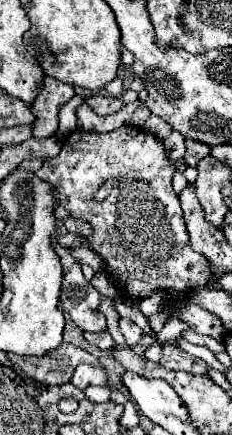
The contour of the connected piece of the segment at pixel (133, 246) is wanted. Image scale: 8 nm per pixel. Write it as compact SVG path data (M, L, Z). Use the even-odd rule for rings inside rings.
M123 125L111 133L69 133L63 141L61 153L53 159L45 159L43 167L35 171L35 177L53 187L53 197L69 211L71 217L87 221L91 225L93 235L87 239L89 249L93 249L105 261L105 265L109 265L105 271L117 279L117 285L123 287L119 291L125 297L141 301L157 291L165 291L169 301L175 303L185 299L189 291L205 287L205 279L211 277L211 263L189 247L189 235L181 215L179 197L171 187L173 173L175 165L165 157L161 139L153 137L145 129ZM109 179L113 179L113 191L103 203L95 203L93 193Z

